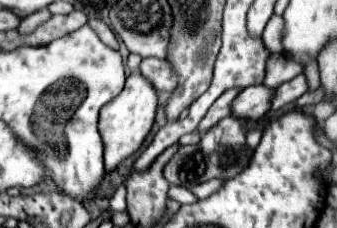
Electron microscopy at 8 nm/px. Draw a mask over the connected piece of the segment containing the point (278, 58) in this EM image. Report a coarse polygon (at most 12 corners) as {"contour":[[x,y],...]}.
{"contour":[[271,55],[263,85],[277,89],[303,73],[289,55]]}

